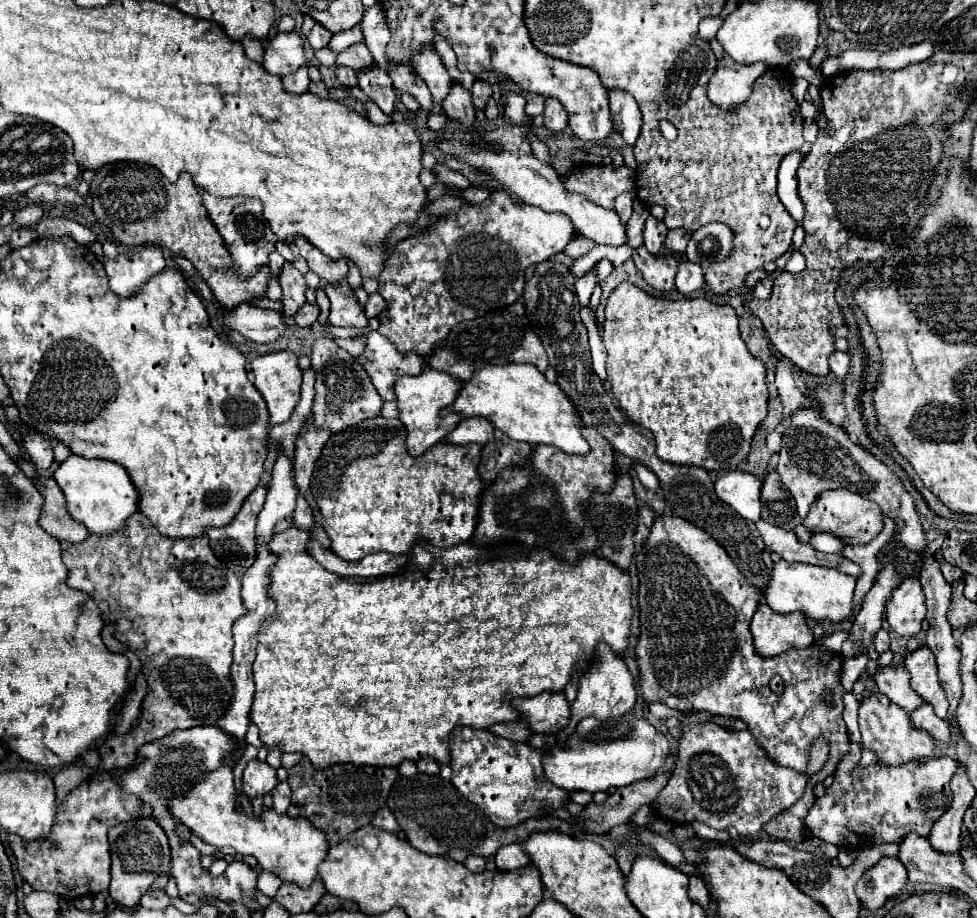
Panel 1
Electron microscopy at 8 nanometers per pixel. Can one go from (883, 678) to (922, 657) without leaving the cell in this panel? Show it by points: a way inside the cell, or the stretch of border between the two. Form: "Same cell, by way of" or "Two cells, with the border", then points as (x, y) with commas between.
Two cells, with the border (903, 661), (909, 673), (912, 689), (927, 702)

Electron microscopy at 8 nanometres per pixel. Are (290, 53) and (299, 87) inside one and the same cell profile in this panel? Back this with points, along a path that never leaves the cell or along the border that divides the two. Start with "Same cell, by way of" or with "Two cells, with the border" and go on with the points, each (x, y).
Two cells, with the border (281, 78), (284, 75), (289, 75), (290, 73), (296, 72), (303, 64), (305, 64)

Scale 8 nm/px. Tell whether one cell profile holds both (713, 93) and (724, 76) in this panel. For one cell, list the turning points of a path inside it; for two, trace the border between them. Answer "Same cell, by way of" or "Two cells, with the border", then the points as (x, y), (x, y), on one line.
Same cell, by way of (724, 89)

